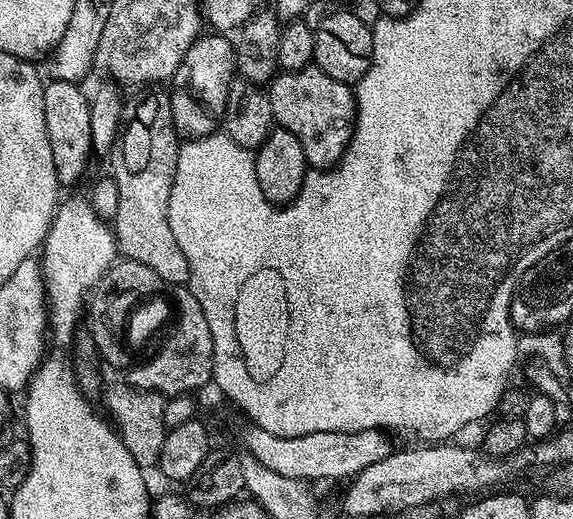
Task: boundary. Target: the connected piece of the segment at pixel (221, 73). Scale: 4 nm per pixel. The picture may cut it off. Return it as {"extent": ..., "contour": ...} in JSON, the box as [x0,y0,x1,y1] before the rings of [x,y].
{"extent":[169,32,236,140],"contour":[[[219,32],[200,33],[169,82],[173,124],[180,136],[187,140],[204,138],[220,129],[226,112],[226,97],[236,74],[234,41]]]}

